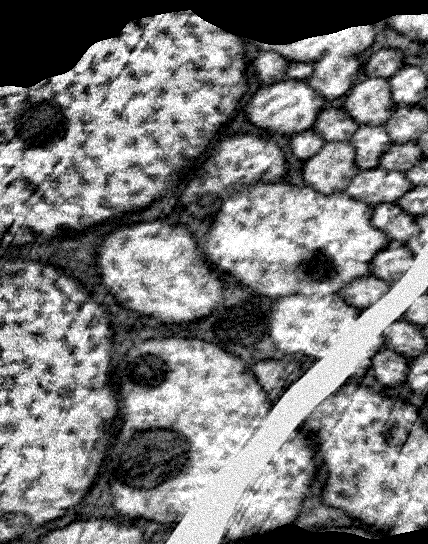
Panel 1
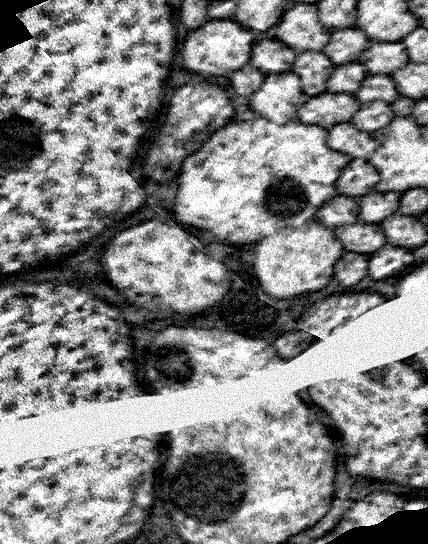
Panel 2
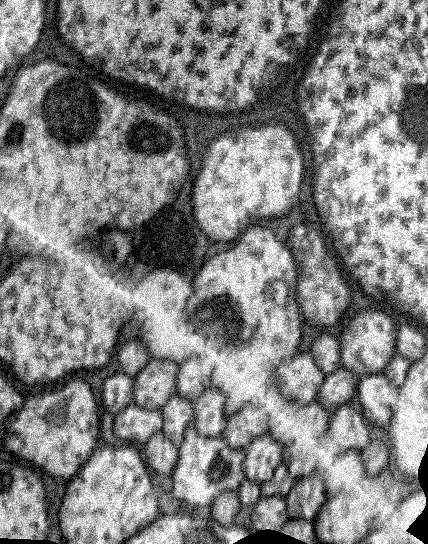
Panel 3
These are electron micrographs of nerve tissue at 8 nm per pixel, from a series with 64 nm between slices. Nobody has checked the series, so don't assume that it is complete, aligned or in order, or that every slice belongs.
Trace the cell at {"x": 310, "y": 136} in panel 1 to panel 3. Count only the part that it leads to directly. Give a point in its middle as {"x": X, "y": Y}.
{"x": 327, "y": 350}

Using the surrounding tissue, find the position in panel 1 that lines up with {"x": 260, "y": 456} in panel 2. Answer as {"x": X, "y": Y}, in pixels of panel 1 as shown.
{"x": 210, "y": 440}

